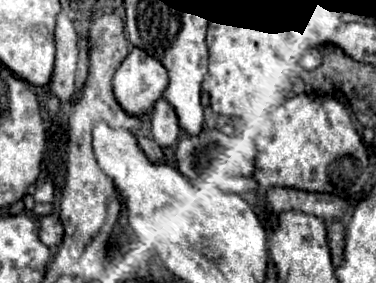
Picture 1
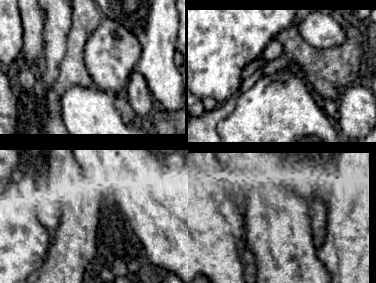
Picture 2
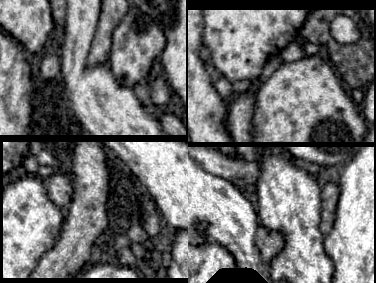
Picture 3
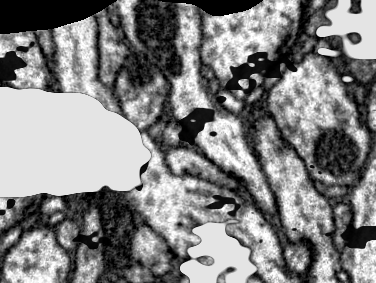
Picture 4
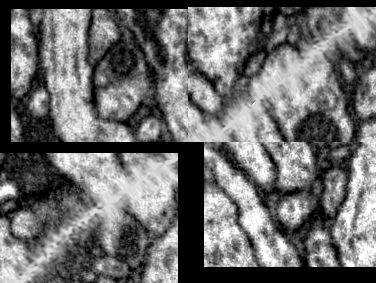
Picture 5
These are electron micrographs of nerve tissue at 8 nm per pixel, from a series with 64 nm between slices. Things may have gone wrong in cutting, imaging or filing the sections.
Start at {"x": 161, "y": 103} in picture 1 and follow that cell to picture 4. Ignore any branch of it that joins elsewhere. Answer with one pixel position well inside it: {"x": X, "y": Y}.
{"x": 173, "y": 135}

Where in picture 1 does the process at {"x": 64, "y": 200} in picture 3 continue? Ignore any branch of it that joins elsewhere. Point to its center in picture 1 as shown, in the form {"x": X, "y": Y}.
{"x": 50, "y": 229}

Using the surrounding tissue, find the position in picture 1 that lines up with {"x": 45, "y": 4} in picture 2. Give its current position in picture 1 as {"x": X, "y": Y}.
{"x": 78, "y": 32}

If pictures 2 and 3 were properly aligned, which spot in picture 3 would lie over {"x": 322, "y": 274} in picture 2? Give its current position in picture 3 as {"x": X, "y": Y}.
{"x": 330, "y": 264}

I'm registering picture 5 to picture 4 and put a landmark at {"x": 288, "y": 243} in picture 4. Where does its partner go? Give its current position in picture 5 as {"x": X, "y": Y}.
{"x": 278, "y": 205}

